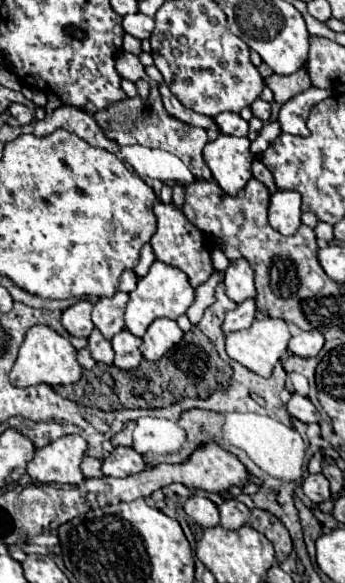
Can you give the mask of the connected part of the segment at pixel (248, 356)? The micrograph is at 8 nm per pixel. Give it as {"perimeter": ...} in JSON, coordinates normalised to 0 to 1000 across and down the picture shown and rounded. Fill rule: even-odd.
{"perimeter":[[[757,547],[733,561],[658,575],[658,609],[757,647],[780,647],[843,581],[820,547]]]}

